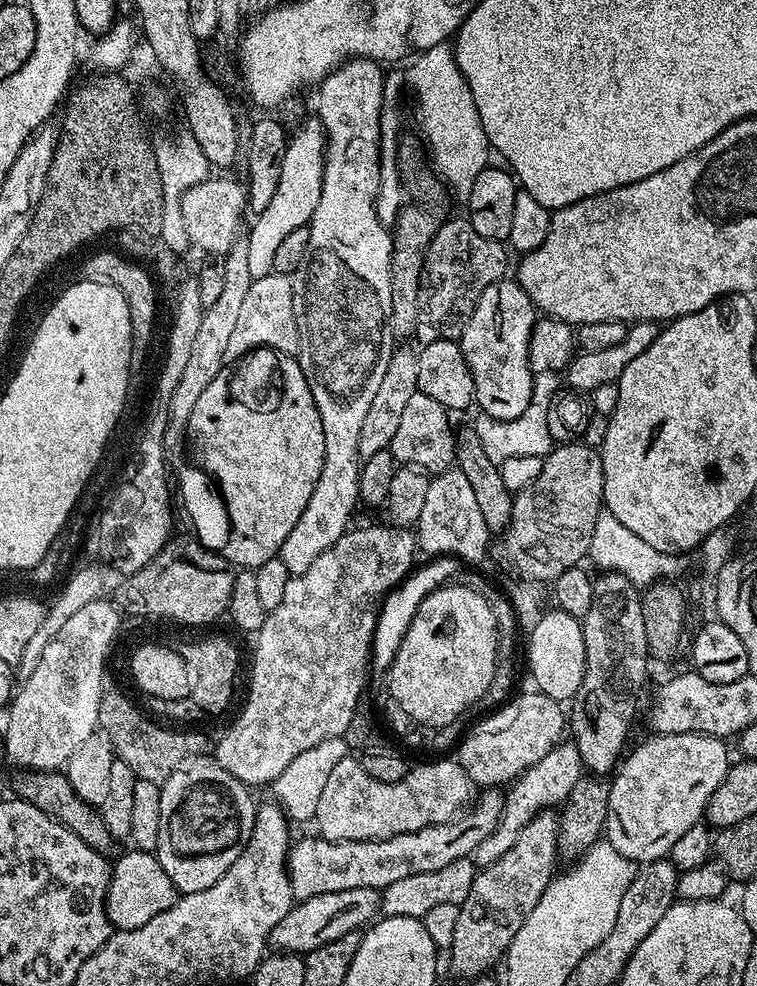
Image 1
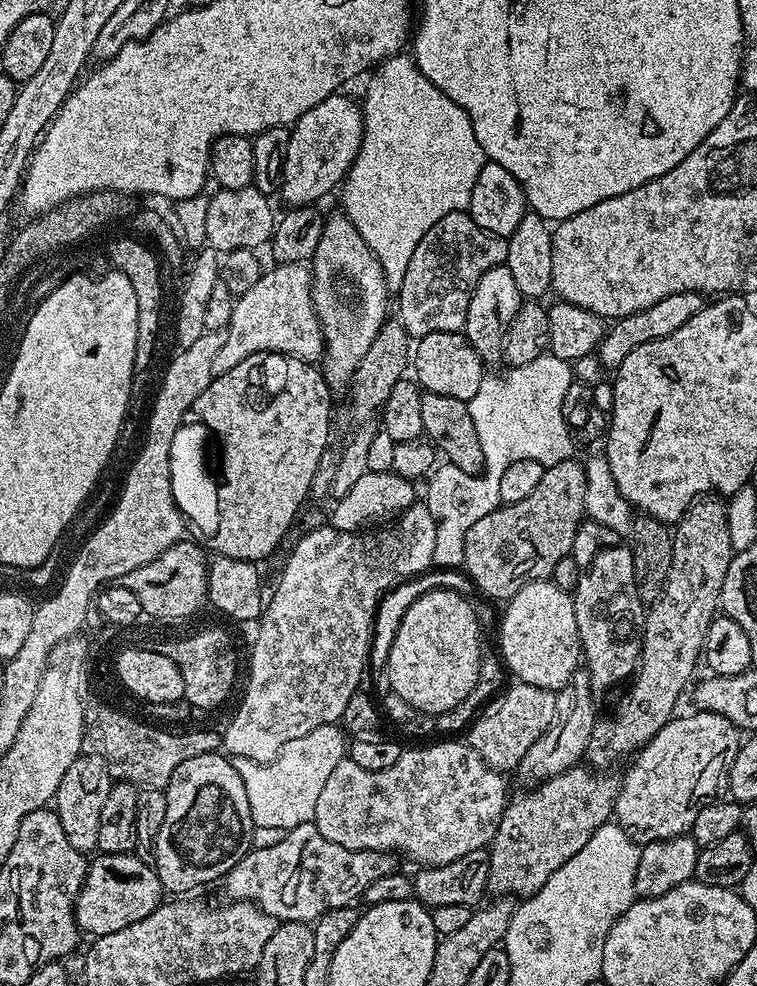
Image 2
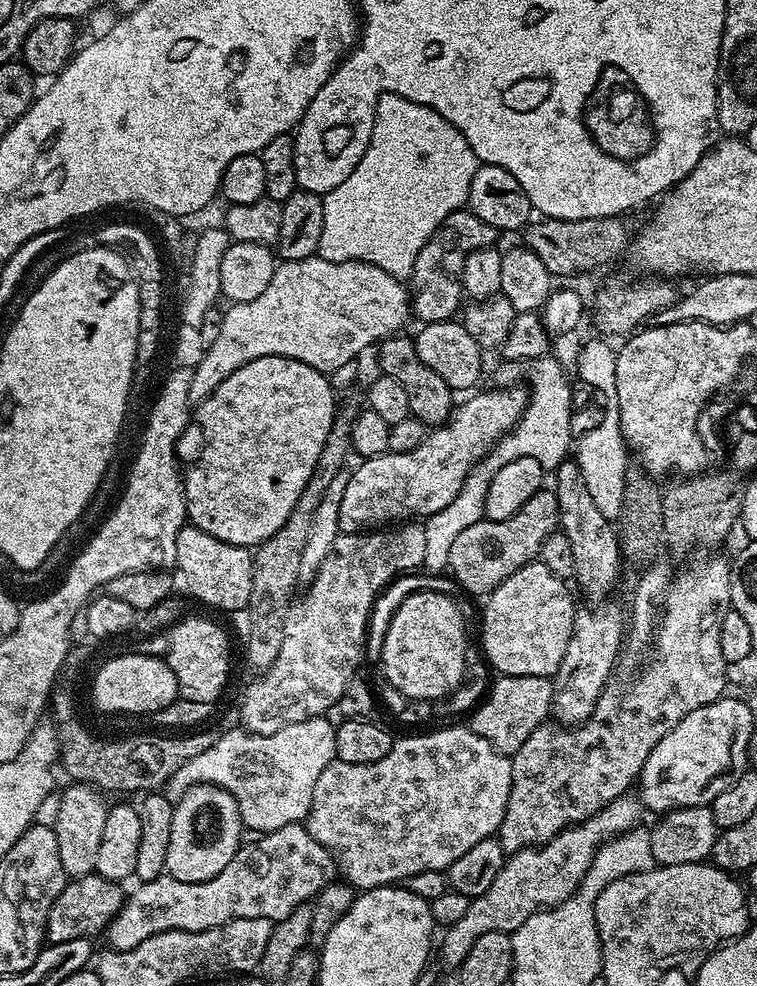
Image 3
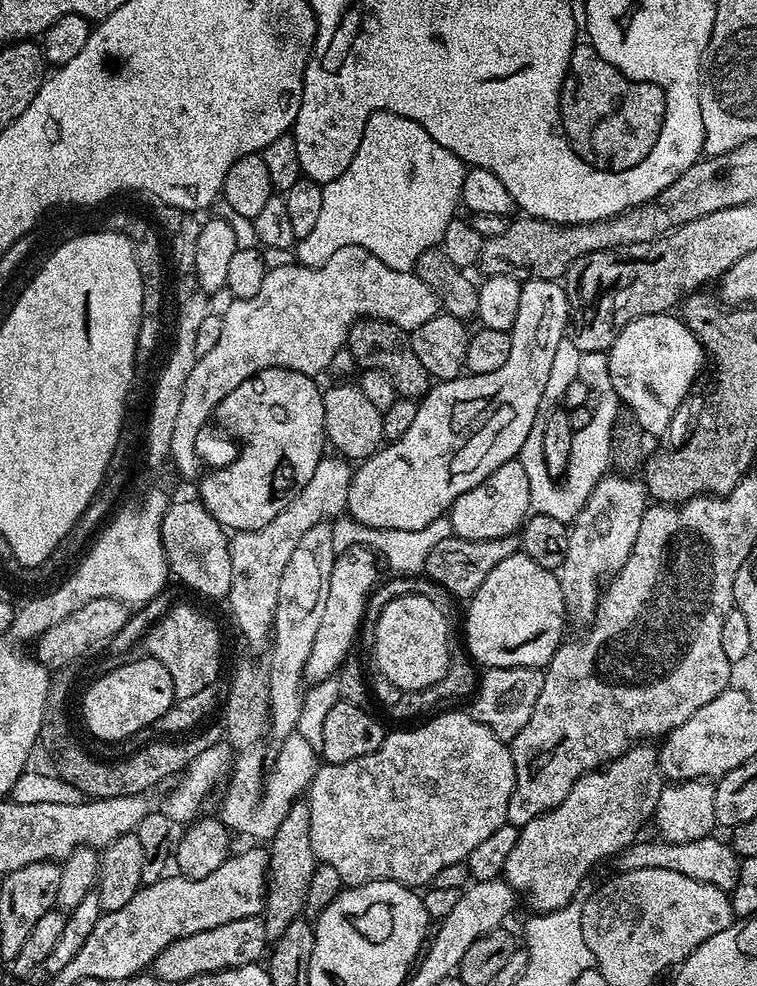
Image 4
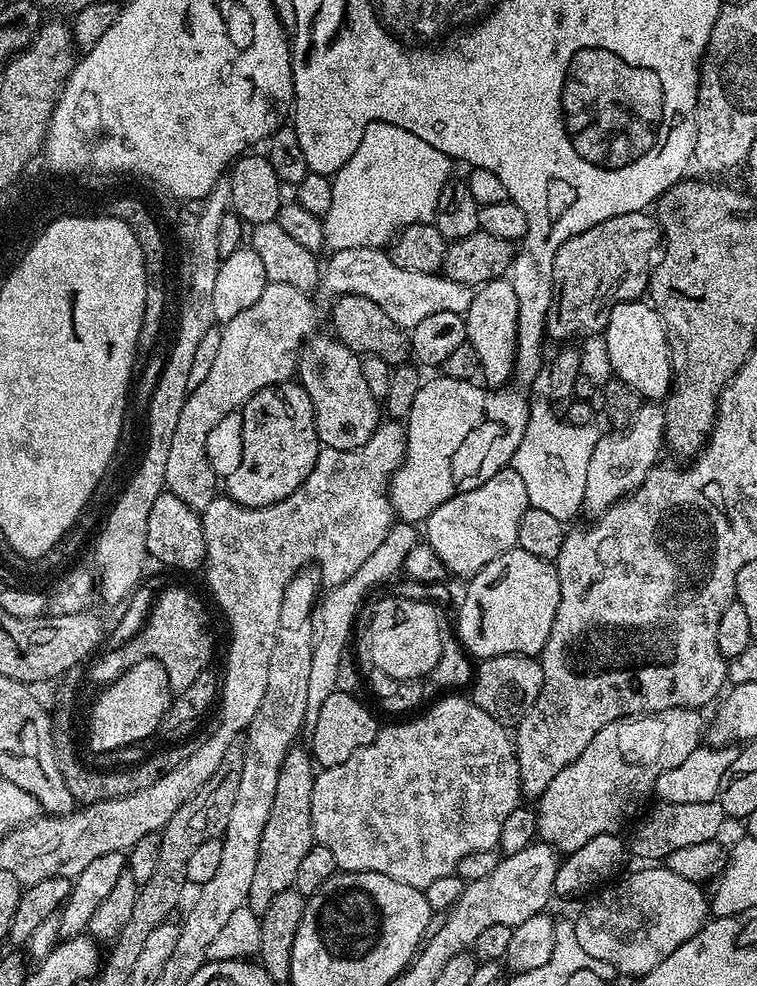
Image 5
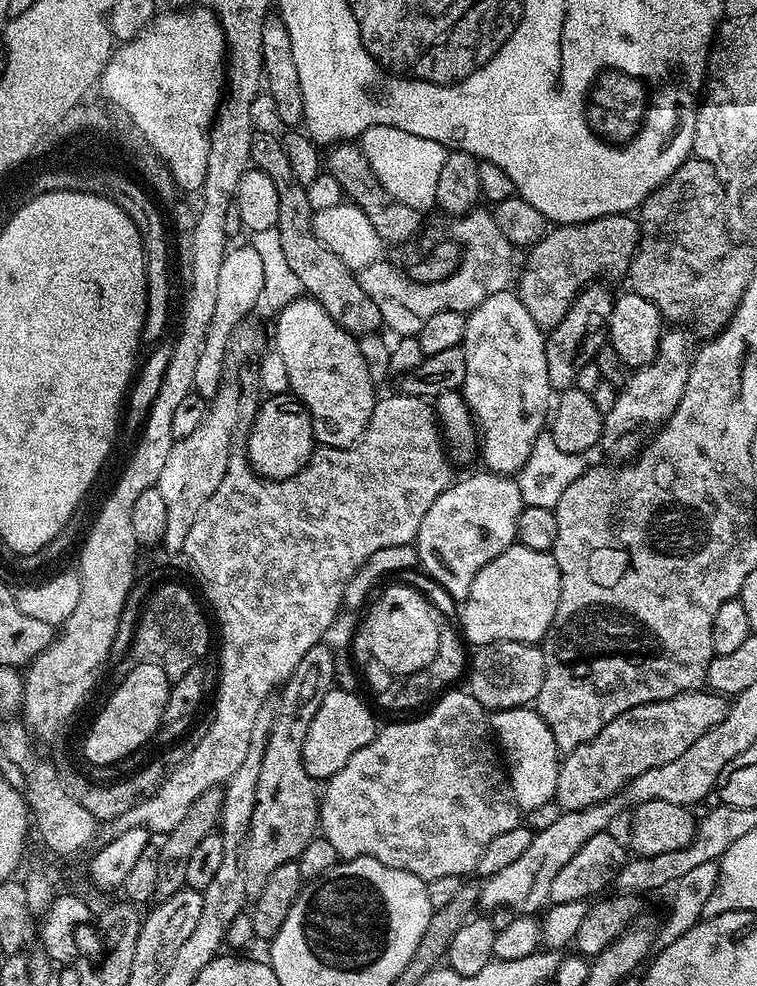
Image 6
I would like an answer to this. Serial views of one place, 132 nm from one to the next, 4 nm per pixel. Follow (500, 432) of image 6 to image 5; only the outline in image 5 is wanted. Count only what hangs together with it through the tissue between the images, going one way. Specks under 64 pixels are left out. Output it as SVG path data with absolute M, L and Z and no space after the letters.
M501 278L481 285L472 295L464 315L467 322L467 341L478 350L482 380L488 386L504 386L513 379L516 370L518 298L509 279Z

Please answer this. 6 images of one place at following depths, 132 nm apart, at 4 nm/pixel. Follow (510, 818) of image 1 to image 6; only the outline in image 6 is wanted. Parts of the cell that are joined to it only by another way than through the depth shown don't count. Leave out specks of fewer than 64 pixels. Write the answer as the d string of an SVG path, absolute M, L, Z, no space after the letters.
M680 326L669 328L672 328L669 332L668 329L661 331L655 358L629 375L616 393L614 407L604 413L599 447L604 448L606 455L613 456L613 461L624 462L635 457L649 437L670 419L682 400L690 363L689 333Z

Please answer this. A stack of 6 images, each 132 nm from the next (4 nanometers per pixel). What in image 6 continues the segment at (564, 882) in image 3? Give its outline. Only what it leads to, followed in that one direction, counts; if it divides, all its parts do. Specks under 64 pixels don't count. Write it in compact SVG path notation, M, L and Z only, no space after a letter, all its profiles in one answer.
M711 690L683 692L669 700L634 706L614 718L590 742L582 742L561 759L554 797L565 812L577 812L619 797L638 774L686 754L702 734L726 718L729 701Z

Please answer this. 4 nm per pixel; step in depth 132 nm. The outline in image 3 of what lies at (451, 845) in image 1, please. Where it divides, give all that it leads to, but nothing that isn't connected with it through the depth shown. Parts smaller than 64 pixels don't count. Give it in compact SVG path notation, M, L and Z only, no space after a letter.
M303 823L299 824L287 824L282 826L278 830L273 832L263 833L253 844L245 843L239 850L236 851L236 857L230 862L230 866L226 866L226 870L222 870L218 874L214 874L214 878L210 878L206 882L178 882L178 878L174 878L170 875L162 875L153 880L145 880L136 888L133 892L129 891L127 893L124 905L118 910L118 914L115 918L108 923L106 929L106 937L113 949L117 952L122 950L130 950L134 946L138 946L138 942L142 942L146 938L150 938L154 934L162 934L163 932L169 932L170 930L182 930L183 932L201 932L202 930L210 930L211 928L217 928L222 926L226 922L231 920L237 920L238 918L262 918L266 917L267 920L273 922L286 918L294 909L296 909L299 904L306 904L316 899L317 894L319 894L327 884L333 883L338 876L338 865L336 863L336 857L332 855L328 849L323 848L318 841L308 833L307 827Z

